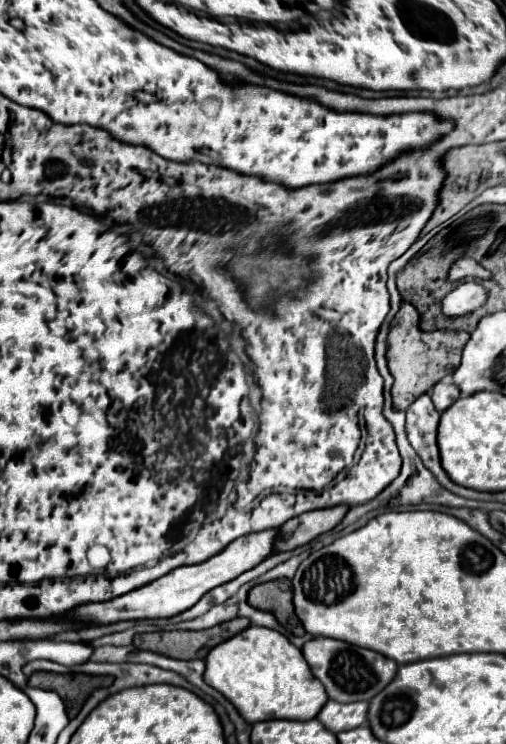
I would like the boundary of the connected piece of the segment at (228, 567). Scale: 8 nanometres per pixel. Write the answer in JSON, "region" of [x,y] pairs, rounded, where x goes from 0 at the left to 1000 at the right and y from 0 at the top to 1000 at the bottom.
{"region":[[[534,711],[534,714],[510,714],[510,716],[494,716],[494,719],[478,719],[466,727],[458,727],[439,743],[415,749],[403,757],[391,759],[368,759],[356,765],[336,767],[332,773],[308,778],[304,784],[265,792],[233,805],[209,808],[209,810],[178,810],[178,813],[162,813],[146,821],[138,821],[138,829],[162,832],[162,835],[186,835],[186,840],[213,840],[213,837],[229,837],[229,835],[245,835],[245,832],[285,832],[285,829],[344,829],[368,819],[375,819],[379,813],[387,813],[395,808],[395,802],[403,797],[411,797],[415,792],[451,784],[458,778],[466,778],[470,773],[494,767],[498,762],[506,762],[510,757],[518,757],[526,749],[534,749],[542,743],[542,727],[549,722],[553,711]]]}

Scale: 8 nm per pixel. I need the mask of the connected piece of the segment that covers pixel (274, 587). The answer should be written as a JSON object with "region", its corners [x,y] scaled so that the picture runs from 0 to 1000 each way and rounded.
{"region":[[[542,778],[534,784],[498,789],[490,797],[490,810],[502,819],[542,824],[542,829],[565,848],[581,853],[605,851],[605,845],[589,835],[581,816],[577,816],[577,781],[573,778]]]}

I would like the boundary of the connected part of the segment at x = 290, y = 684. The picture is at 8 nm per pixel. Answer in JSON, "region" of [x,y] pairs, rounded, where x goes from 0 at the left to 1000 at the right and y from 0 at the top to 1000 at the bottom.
{"region":[[[494,840],[478,851],[427,867],[407,880],[403,915],[435,929],[490,972],[522,966],[621,966],[648,942],[640,921],[613,905],[613,897],[557,851]]]}

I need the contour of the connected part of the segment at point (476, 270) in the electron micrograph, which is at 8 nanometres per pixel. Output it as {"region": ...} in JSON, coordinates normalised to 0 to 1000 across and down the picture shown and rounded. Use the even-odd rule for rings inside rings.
{"region":[[[913,345],[905,348],[893,362],[889,362],[889,378],[905,378],[905,375],[917,375],[917,372],[945,372],[945,375],[968,375],[968,367],[945,356],[937,348],[929,345]]]}

